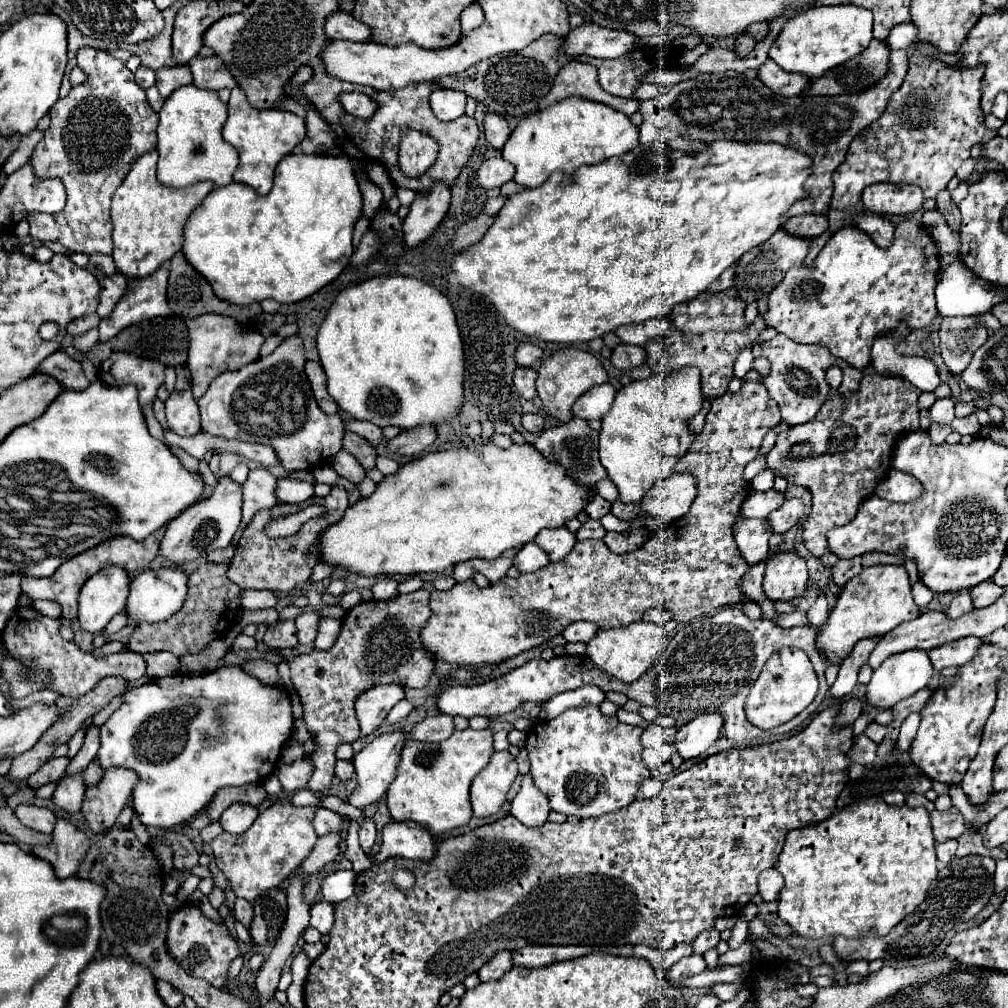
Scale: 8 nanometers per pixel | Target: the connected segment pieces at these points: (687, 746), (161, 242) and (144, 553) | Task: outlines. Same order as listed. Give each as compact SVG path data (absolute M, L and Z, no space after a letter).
M716 713L698 715L692 721L684 723L676 733L676 751L682 759L696 759L700 757L718 737L722 731L724 721L716 717Z
M158 151L144 153L126 175L124 183L112 197L112 223L114 223L114 263L120 273L132 279L148 277L164 261L172 259L182 249L182 229L186 217L196 209L202 199L214 189L212 181L202 181L186 189L164 187L156 177Z
M160 527L156 533L152 533L150 537L146 537L144 541L134 541L132 537L114 537L114 539L108 539L72 559L68 559L64 565L60 565L60 569L56 569L54 575L50 577L22 577L22 591L32 599L50 599L50 601L56 601L62 605L62 619L66 621L74 621L78 617L78 593L82 589L82 585L94 575L98 573L100 569L108 567L108 565L118 565L118 567L124 567L126 571L138 571L138 569L144 569L148 567L154 557L158 555L158 547L160 547L160 541L164 537L164 531L166 527Z

